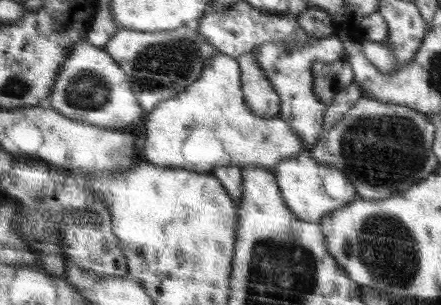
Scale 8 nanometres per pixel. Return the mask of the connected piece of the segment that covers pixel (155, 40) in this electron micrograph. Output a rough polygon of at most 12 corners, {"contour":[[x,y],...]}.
{"contour":[[198,20],[121,29],[102,48],[142,109],[187,89],[218,47]]}

